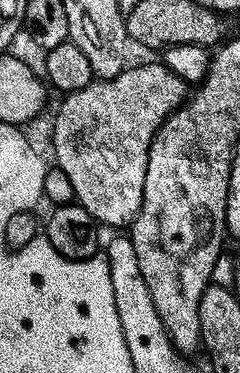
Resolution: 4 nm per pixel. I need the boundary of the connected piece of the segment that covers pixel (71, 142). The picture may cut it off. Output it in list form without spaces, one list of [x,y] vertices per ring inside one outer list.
[[[157,60],[128,66],[115,77],[96,79],[87,87],[62,98],[51,133],[54,162],[56,168],[68,176],[75,201],[85,207],[98,224],[126,228],[135,221],[144,198],[145,170],[152,139],[168,115],[186,100],[188,93],[188,84],[164,62]]]

